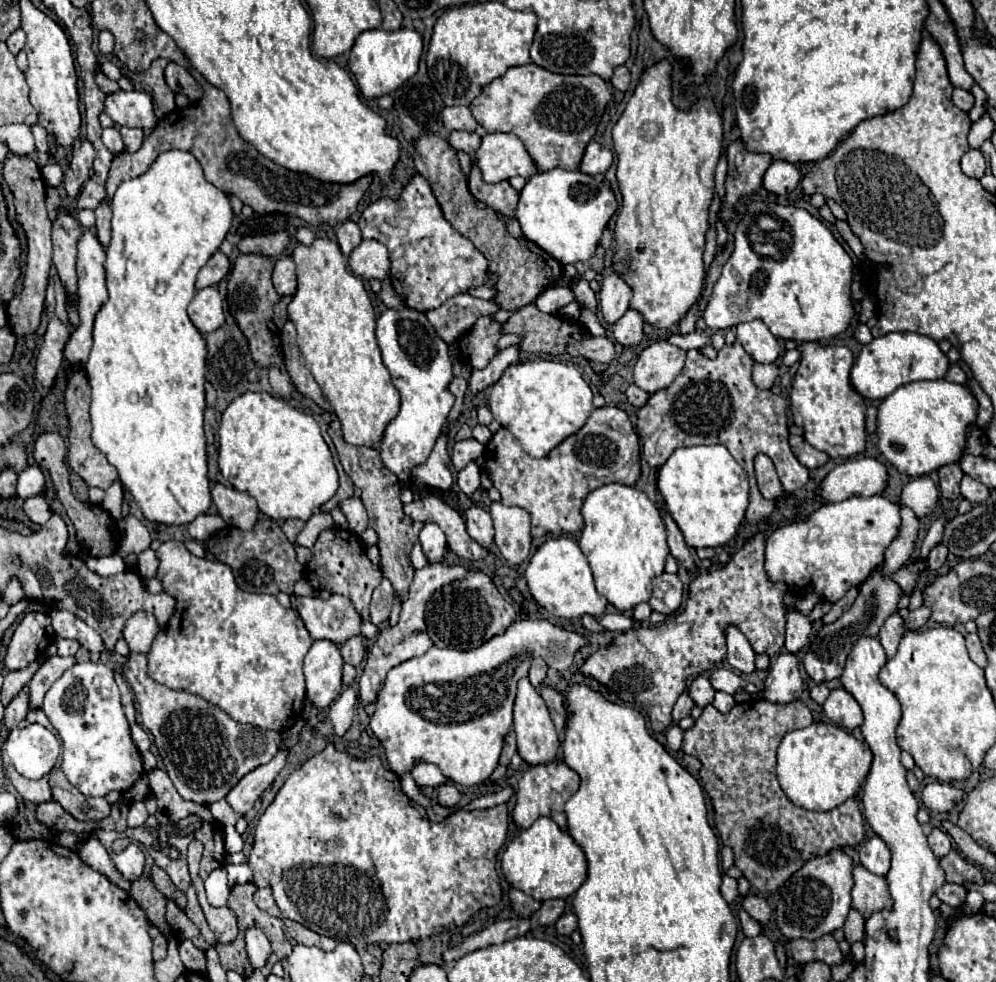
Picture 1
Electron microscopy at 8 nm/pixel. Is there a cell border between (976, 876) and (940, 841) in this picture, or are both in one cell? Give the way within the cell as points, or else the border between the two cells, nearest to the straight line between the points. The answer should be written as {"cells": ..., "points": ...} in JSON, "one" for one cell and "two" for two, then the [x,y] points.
{"cells":"two","points":[[939,859],[942,859],[944,856],[947,856],[948,852],[951,852],[955,847]]}

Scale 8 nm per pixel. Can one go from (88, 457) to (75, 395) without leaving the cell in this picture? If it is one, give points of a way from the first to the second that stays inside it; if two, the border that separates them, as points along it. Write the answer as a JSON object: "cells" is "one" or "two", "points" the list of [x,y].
{"cells":"one","points":[[79,426]]}

